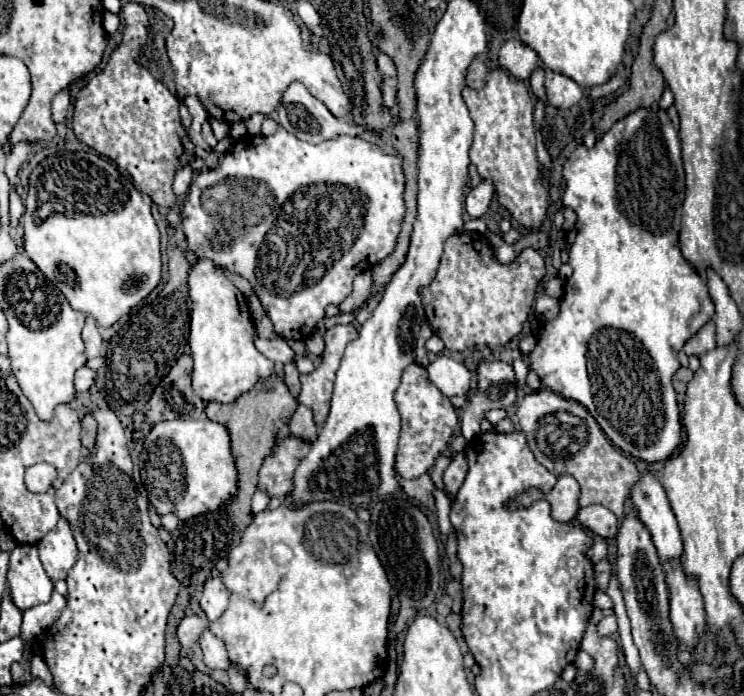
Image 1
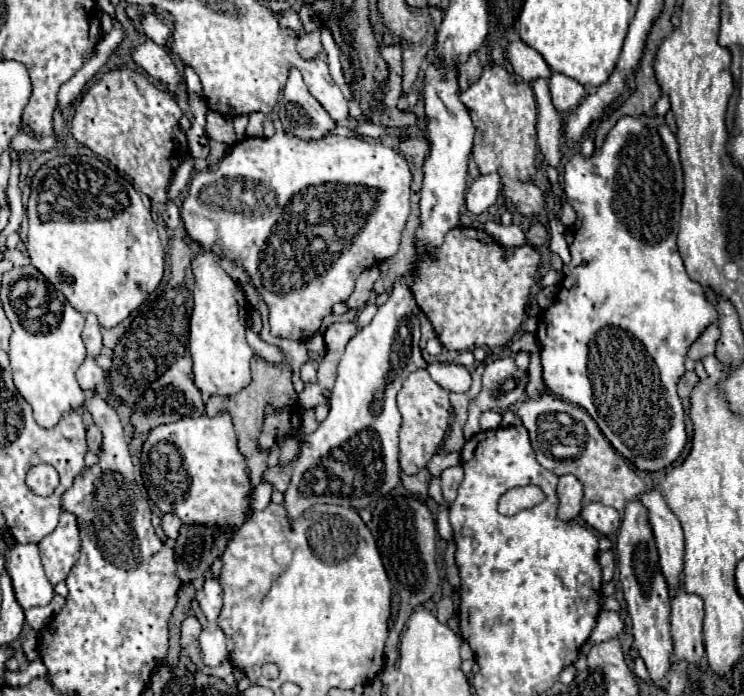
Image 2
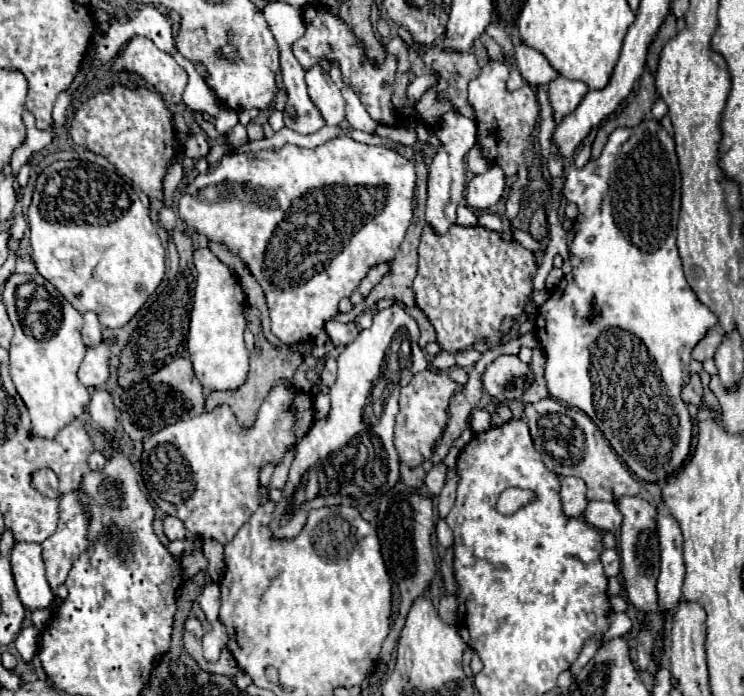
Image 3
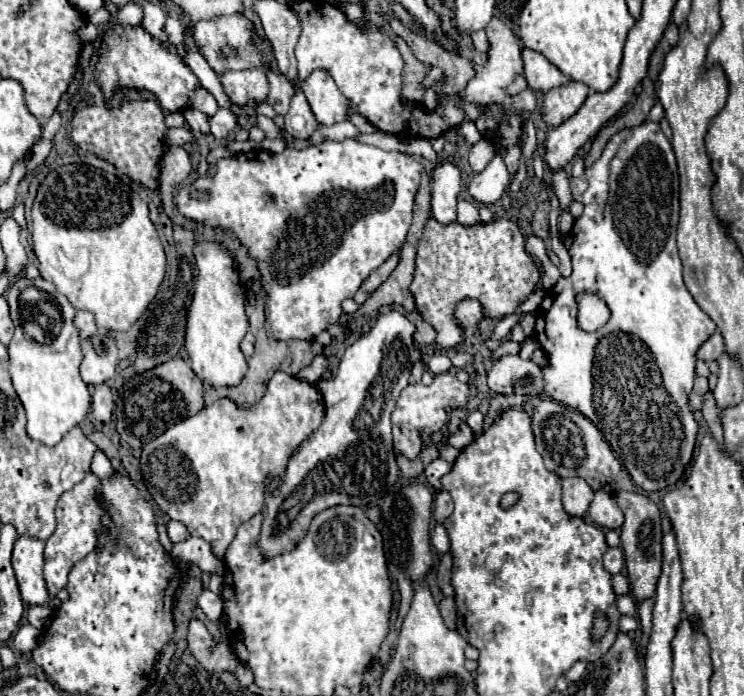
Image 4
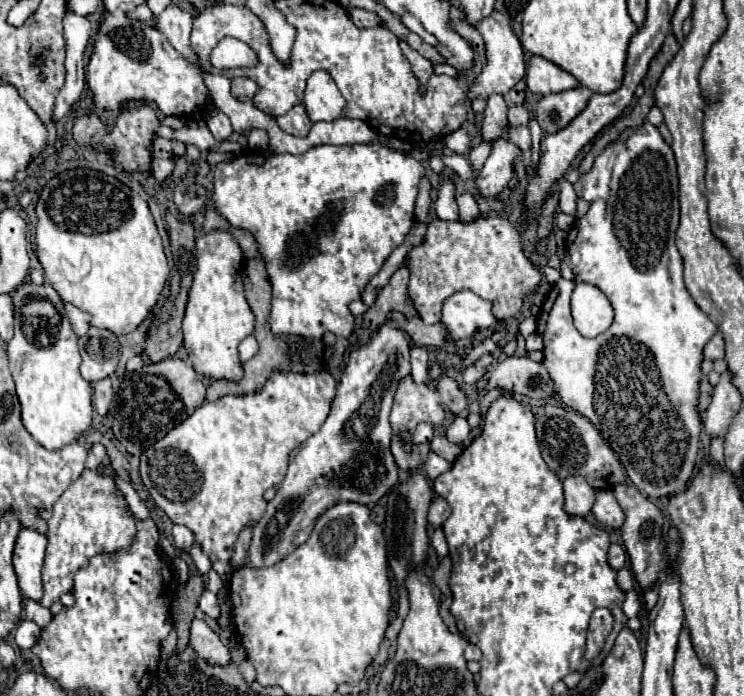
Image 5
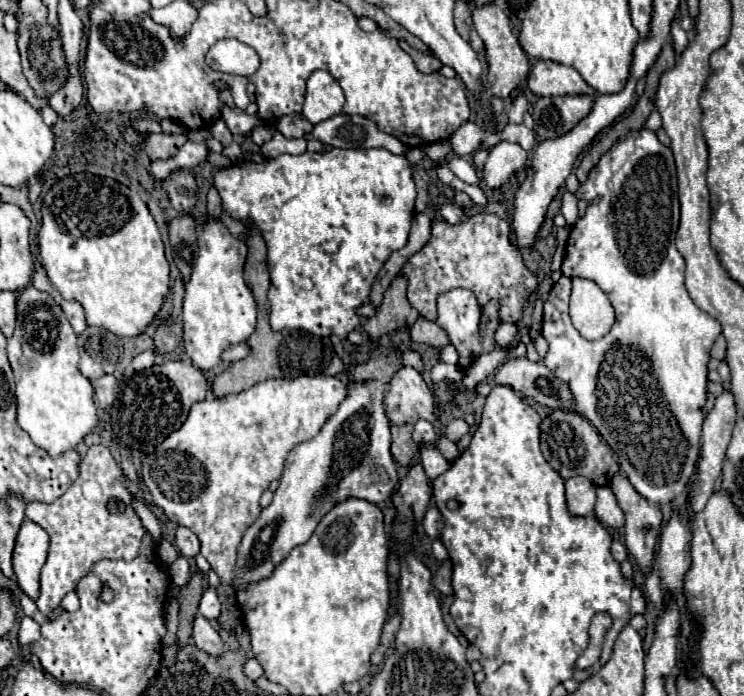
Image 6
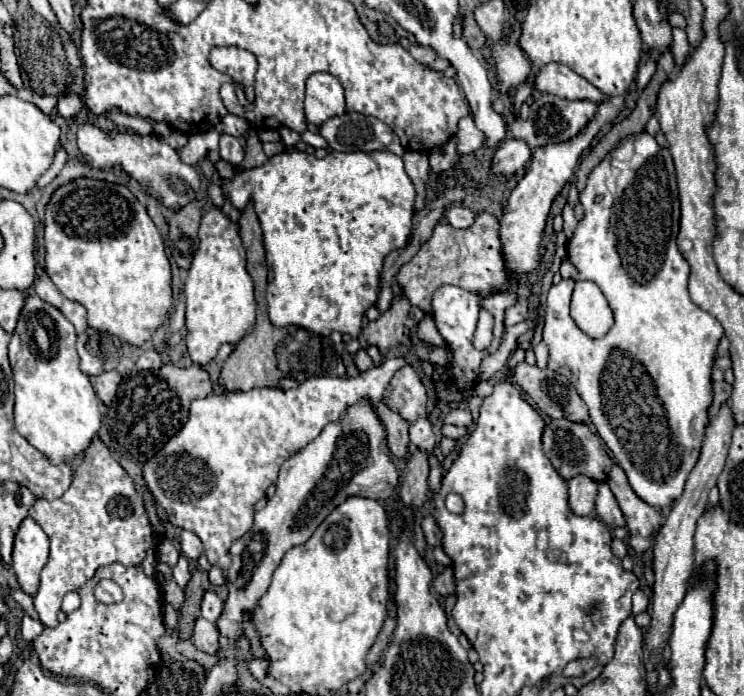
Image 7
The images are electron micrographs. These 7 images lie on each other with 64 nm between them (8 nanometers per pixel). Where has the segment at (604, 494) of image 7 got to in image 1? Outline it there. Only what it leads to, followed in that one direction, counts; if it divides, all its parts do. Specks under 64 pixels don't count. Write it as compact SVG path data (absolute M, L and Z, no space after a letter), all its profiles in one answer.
M586 506L586 508L580 508L576 518L588 528L592 530L594 534L602 536L602 538L612 538L618 534L618 518L612 510L604 508L604 506Z

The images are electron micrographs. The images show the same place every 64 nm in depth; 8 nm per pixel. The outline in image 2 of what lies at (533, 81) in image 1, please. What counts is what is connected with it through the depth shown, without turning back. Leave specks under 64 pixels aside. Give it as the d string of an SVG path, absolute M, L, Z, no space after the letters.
M534 80L532 82L532 90L536 94L536 102L538 102L538 146L540 152L544 154L546 162L552 168L560 168L560 128L562 128L562 120L556 112L556 108L552 106L550 100L550 92L548 92L548 82L546 80Z

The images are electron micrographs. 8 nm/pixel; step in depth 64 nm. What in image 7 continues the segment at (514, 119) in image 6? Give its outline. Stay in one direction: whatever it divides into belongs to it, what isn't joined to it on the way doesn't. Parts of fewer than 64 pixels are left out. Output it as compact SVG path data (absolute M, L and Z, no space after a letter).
M528 81L524 82L522 86L519 86L516 89L516 93L514 95L514 111L517 114L519 113L521 105L525 103L529 96L532 94L533 89L533 83Z

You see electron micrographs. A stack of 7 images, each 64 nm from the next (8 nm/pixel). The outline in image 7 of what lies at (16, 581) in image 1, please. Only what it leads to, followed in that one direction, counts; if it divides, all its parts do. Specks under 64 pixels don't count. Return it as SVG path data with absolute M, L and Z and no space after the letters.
M26 518L14 540L14 552L12 552L12 568L20 582L20 588L34 596L40 586L40 572L48 562L48 536L42 530L42 526L34 518Z

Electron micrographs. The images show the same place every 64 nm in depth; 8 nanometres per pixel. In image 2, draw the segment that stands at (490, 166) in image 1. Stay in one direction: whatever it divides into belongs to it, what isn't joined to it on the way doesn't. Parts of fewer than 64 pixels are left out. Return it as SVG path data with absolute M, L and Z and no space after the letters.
M486 66L482 76L464 92L460 100L470 112L470 118L476 126L472 156L480 166L482 174L498 172L502 178L502 190L506 202L510 202L524 216L534 216L540 212L544 198L542 192L528 180L536 172L536 140L534 140L534 122L536 122L536 100L532 86L528 82L510 82L510 76L500 66Z

